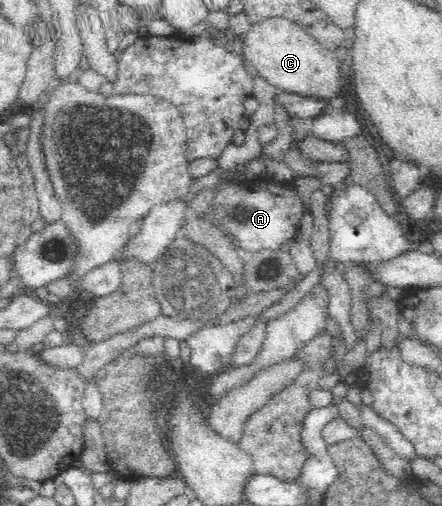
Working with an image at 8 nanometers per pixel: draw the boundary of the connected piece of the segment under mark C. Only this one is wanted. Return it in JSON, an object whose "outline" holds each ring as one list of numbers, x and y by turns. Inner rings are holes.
{"outline":[[271,17,252,24,241,41,244,59,255,67,257,75,276,89,318,99,330,100,341,95,344,81,334,52,324,48,298,24,283,17]]}

